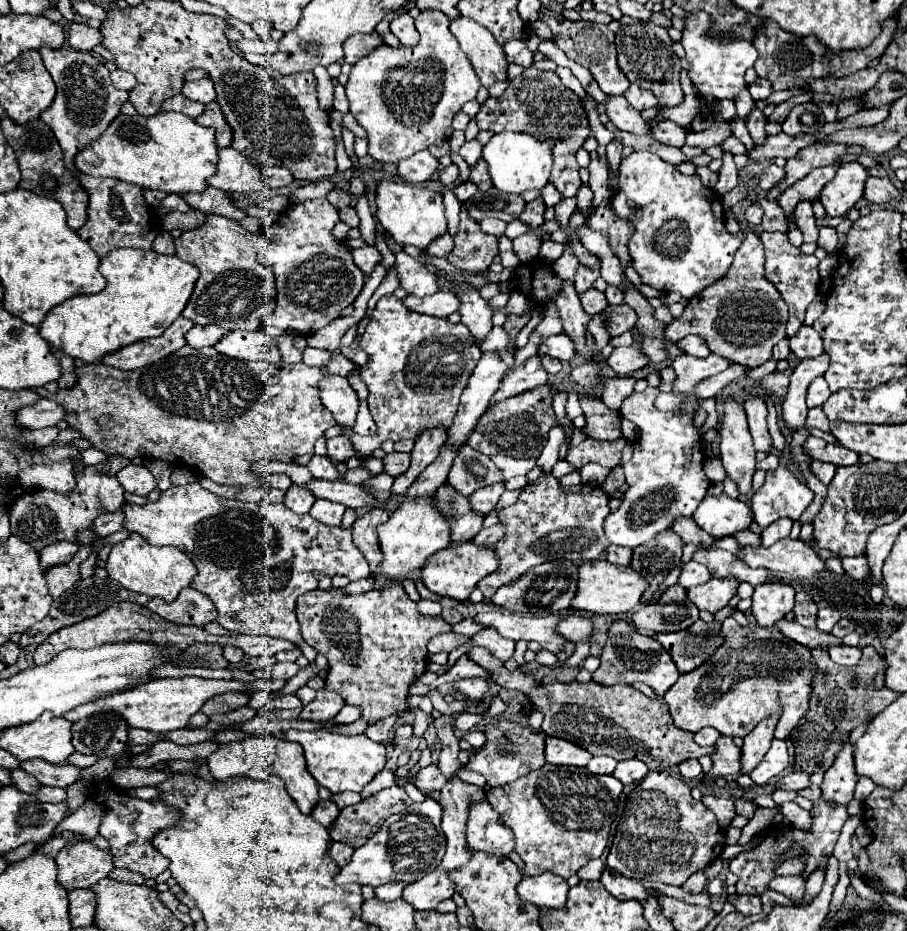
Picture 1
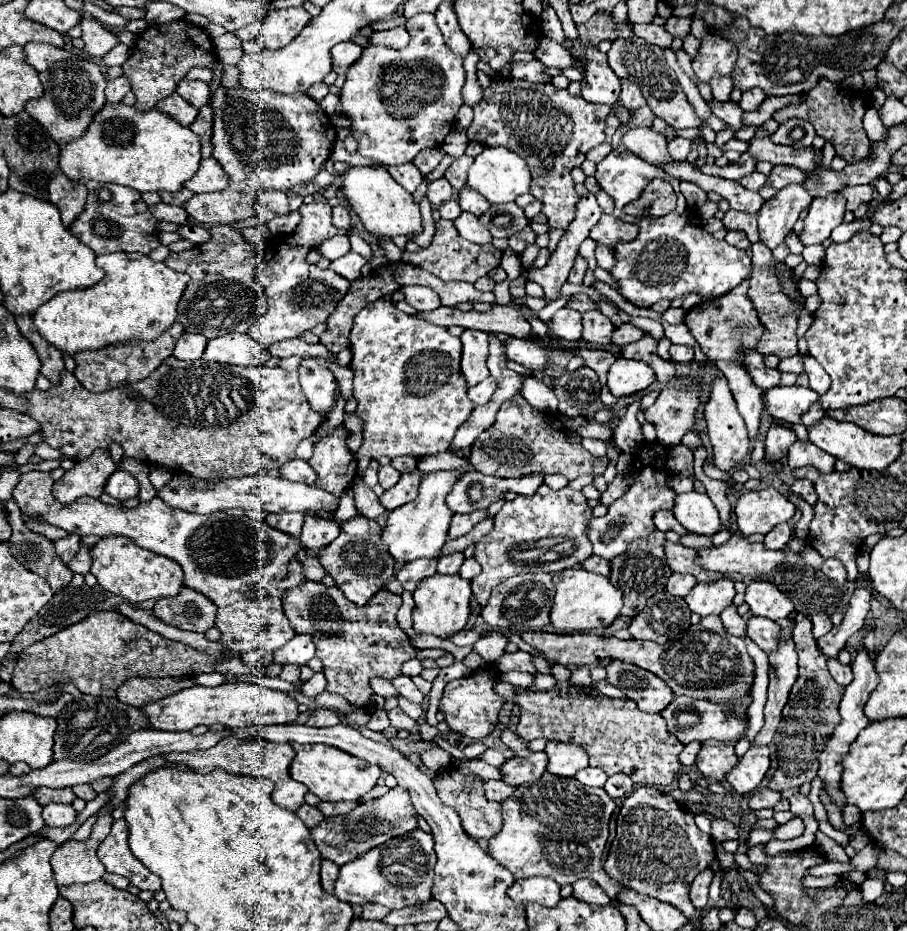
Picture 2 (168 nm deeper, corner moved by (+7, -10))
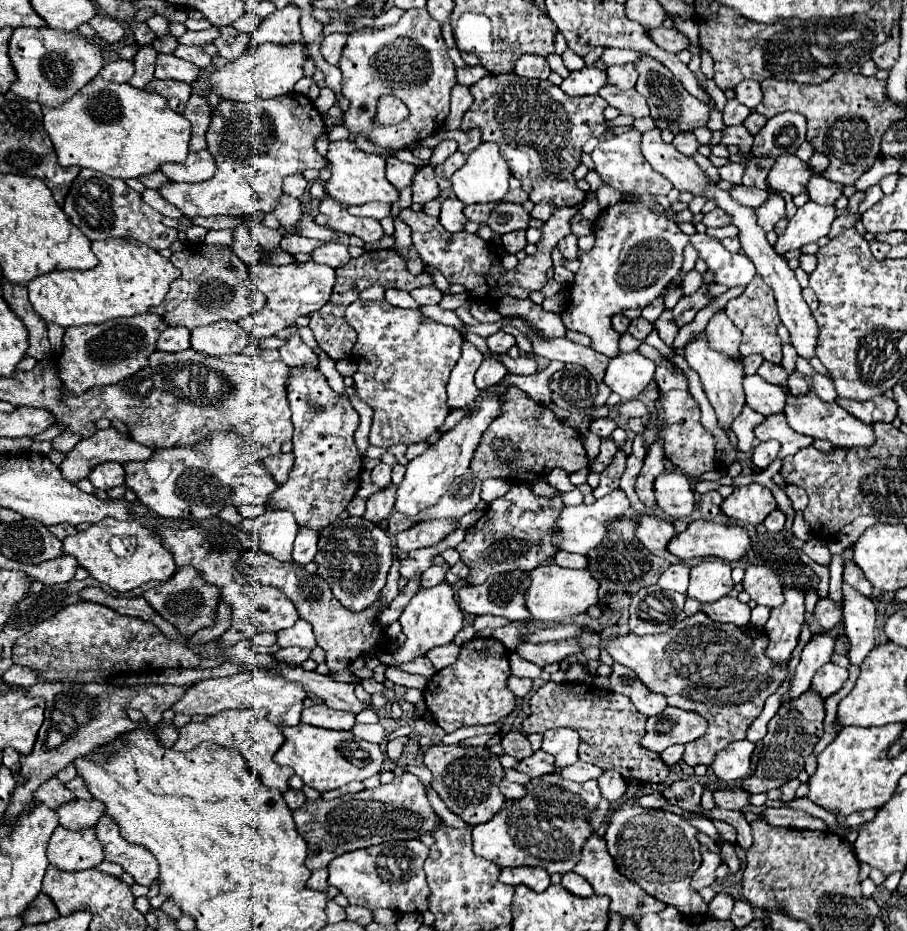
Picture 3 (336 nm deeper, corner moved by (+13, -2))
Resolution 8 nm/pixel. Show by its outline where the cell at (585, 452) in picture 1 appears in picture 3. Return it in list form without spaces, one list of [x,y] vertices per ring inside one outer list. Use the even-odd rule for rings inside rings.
[[[513,388],[513,392],[509,392],[509,404],[505,404],[503,416],[493,420],[493,424],[487,428],[481,448],[477,448],[469,470],[479,480],[485,478],[509,480],[525,472],[545,476],[553,468],[561,468],[567,474],[571,474],[585,466],[587,454],[579,432],[561,424],[547,406],[541,406],[539,402],[531,400],[523,390]]]

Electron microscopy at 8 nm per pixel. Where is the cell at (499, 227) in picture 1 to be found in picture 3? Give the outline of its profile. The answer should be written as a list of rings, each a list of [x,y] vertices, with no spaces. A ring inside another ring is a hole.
[[[447,198],[443,200],[441,204],[441,214],[439,214],[439,222],[441,226],[447,230],[447,232],[457,232],[463,228],[463,224],[467,222],[465,220],[465,214],[463,214],[463,208],[459,200],[453,200],[453,198]]]

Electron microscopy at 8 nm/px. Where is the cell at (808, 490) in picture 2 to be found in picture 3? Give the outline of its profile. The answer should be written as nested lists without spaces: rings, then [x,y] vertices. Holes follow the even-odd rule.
[[[787,486],[787,488],[785,488],[785,494],[787,494],[787,498],[791,500],[791,506],[793,506],[795,512],[801,512],[801,510],[807,506],[807,496],[805,496],[805,490],[803,490],[803,488]]]

